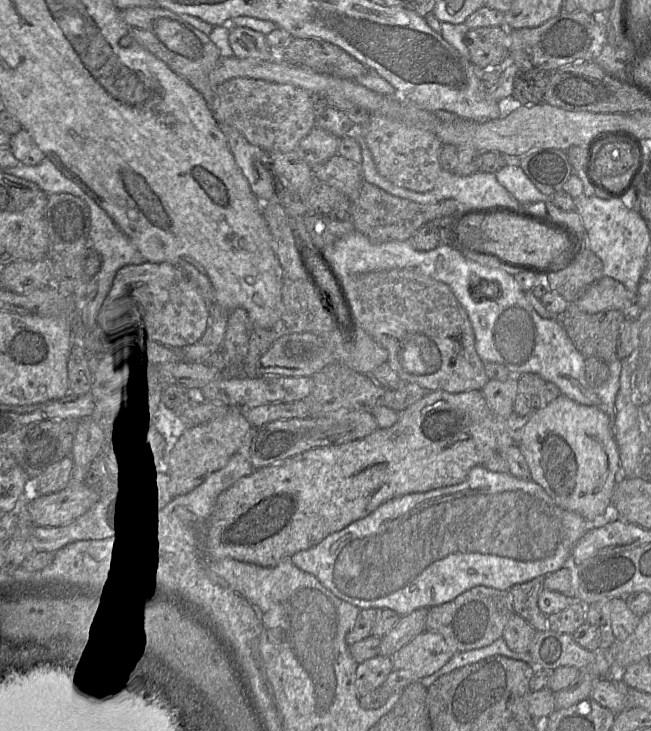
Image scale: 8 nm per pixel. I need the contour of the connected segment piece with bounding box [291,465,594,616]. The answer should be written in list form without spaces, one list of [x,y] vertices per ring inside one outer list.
[[[483,465],[473,467],[466,479],[458,484],[433,489],[427,492],[411,493],[391,499],[380,505],[368,516],[352,522],[344,529],[334,532],[317,545],[295,553],[291,560],[299,569],[310,573],[338,598],[362,609],[391,609],[400,616],[407,615],[419,608],[431,608],[455,599],[463,592],[475,587],[486,586],[498,590],[510,590],[514,585],[545,577],[570,565],[572,549],[579,539],[594,526],[577,512],[558,506],[538,483],[524,480],[510,473],[493,472]]]

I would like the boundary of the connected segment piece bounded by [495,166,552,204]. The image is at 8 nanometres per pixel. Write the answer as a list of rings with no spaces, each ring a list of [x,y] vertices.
[[[505,166],[499,169],[495,176],[498,182],[521,204],[551,201],[552,196],[541,193],[520,166]]]

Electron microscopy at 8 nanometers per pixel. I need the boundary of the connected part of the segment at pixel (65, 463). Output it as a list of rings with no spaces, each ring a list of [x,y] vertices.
[[[71,455],[49,466],[38,478],[29,478],[24,486],[27,505],[40,495],[63,490],[71,481],[73,461]]]

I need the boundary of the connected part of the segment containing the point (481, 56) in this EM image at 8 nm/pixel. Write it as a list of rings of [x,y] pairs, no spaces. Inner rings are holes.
[[[487,26],[487,27],[478,27],[478,28],[467,29],[464,32],[463,42],[466,45],[467,49],[468,49],[468,51],[470,53],[470,62],[475,66],[476,69],[482,69],[483,70],[483,69],[490,69],[490,68],[501,68],[501,73],[502,73],[502,67],[505,66],[505,59],[508,57],[508,55],[510,55],[510,34],[509,34],[509,30],[505,26]]]

